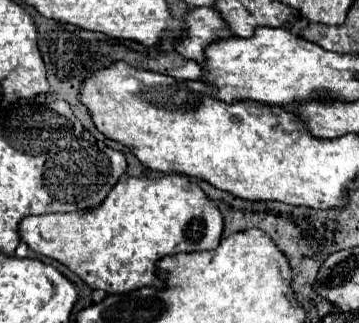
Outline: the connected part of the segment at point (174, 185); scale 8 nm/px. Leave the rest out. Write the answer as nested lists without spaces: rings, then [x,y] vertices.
[[[164,175],[164,177],[158,177],[158,179],[152,179],[152,177],[120,177],[120,181],[112,187],[112,191],[108,193],[108,197],[104,199],[102,205],[98,205],[96,209],[90,209],[90,211],[72,211],[72,213],[54,213],[54,215],[38,215],[38,217],[26,217],[22,219],[20,223],[20,237],[22,241],[36,253],[40,255],[46,255],[50,259],[56,259],[60,261],[62,265],[66,265],[70,271],[74,271],[88,287],[92,289],[102,289],[106,293],[128,293],[128,291],[134,291],[134,289],[140,289],[140,287],[158,287],[162,289],[164,287],[164,277],[160,277],[160,271],[156,267],[156,261],[160,261],[162,257],[166,255],[176,255],[176,253],[190,253],[190,251],[208,251],[212,247],[216,247],[222,239],[222,229],[224,229],[224,217],[218,209],[218,205],[196,185],[192,183],[188,177],[182,177],[182,175]]]

